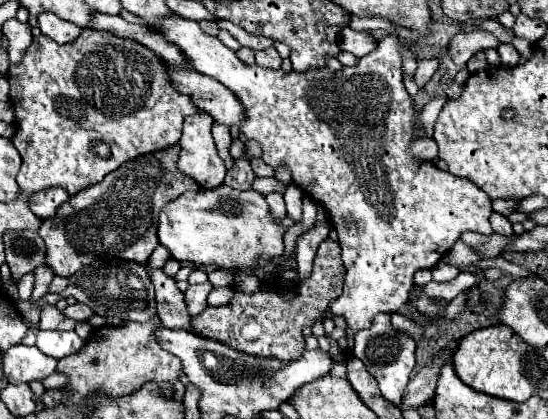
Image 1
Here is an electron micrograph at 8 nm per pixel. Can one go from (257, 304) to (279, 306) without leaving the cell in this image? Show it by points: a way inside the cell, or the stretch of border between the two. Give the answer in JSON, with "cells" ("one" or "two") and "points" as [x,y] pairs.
{"cells":"one","points":[[269,296]]}

